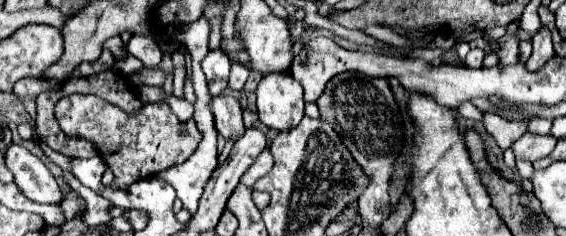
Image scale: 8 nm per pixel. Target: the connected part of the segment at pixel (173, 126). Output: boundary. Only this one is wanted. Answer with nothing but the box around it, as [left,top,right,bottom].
[57,102,203,190]

